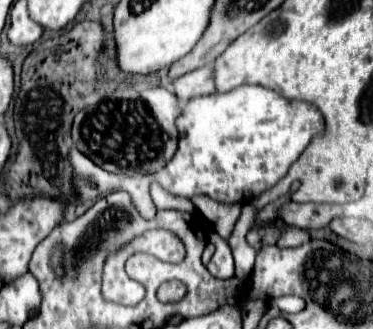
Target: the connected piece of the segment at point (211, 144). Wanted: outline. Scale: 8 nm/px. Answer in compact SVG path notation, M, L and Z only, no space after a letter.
M241 85L229 93L213 93L213 95L203 95L203 97L193 97L185 107L183 115L177 119L177 127L181 133L179 139L179 149L175 157L155 175L143 175L143 177L123 177L123 175L113 175L97 167L89 157L79 153L77 149L71 149L69 159L75 167L75 187L77 191L87 199L97 197L103 191L109 189L123 189L131 193L133 199L141 197L143 201L143 185L149 185L151 181L159 181L169 193L181 195L191 199L193 195L209 195L215 201L221 203L249 203L251 197L257 197L265 189L273 187L281 177L287 175L289 167L297 157L305 151L309 141L313 137L319 137L325 133L327 125L325 119L321 117L321 111L307 103L307 101L289 101L281 93L261 87L261 85Z

